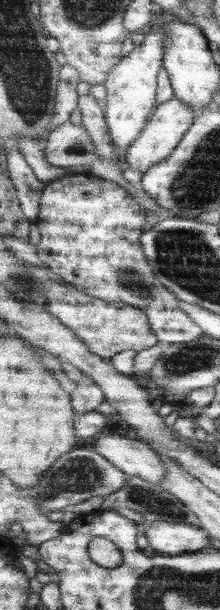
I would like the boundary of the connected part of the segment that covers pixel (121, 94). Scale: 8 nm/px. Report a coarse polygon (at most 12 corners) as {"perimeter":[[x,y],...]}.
{"perimeter":[[163,25],[110,70],[105,121],[130,147],[156,108]]}

